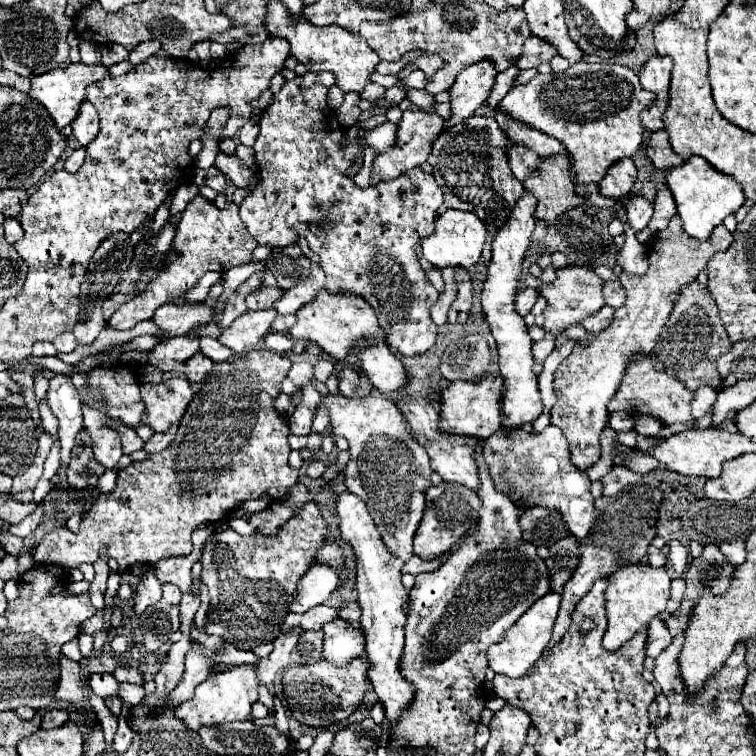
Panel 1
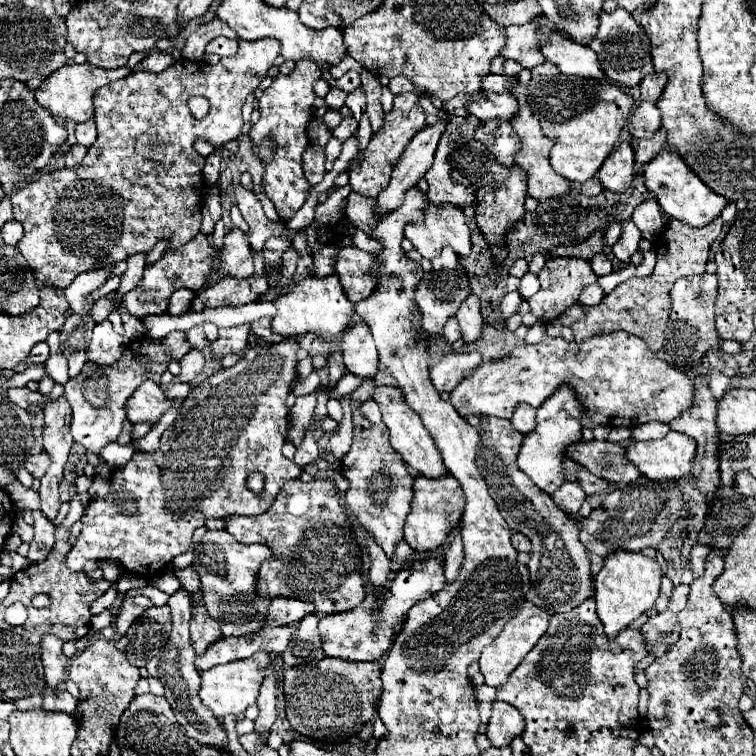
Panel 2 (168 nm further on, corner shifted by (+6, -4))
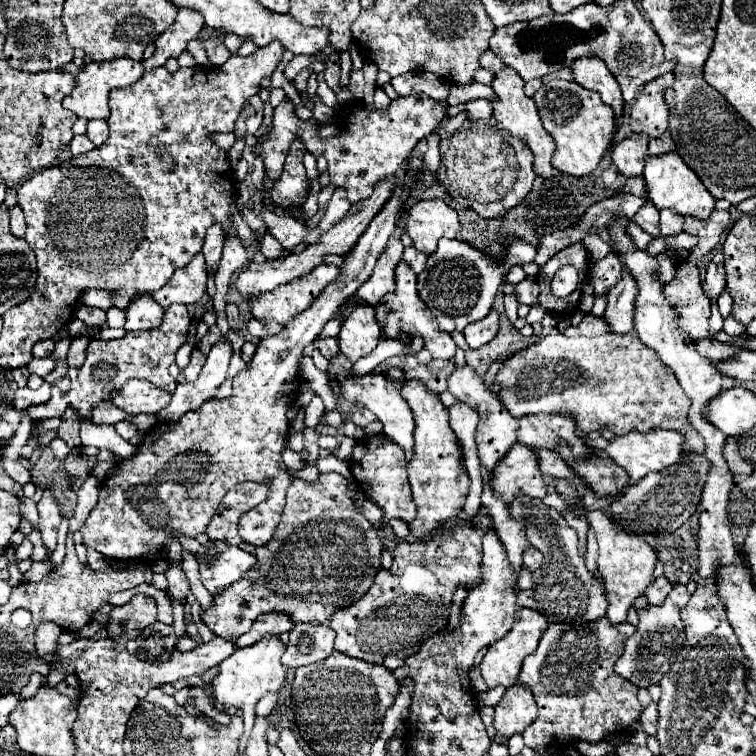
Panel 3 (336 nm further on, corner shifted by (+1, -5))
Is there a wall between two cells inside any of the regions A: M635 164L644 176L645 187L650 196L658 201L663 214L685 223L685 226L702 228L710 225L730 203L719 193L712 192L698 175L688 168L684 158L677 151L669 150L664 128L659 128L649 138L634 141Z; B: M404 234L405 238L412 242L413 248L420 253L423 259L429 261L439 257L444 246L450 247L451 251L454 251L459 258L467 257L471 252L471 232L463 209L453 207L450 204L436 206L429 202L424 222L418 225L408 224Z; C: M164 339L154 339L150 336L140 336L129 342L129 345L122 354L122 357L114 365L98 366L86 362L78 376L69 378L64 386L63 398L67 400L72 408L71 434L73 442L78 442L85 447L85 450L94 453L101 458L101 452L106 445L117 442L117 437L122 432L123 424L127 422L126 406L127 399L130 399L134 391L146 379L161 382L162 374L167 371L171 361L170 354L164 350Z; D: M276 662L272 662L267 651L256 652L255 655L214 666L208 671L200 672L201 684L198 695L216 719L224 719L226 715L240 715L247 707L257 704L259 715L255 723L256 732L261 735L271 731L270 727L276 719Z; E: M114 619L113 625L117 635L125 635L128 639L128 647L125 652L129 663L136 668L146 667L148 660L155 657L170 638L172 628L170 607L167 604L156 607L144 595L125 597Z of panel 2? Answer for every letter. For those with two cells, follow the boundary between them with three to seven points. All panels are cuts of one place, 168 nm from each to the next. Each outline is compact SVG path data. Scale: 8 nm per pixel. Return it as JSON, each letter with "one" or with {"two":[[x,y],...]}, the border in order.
{"A":{"two":[[667,149],[659,153],[641,170]]},"B":"one","C":"one","D":{"two":[[271,661],[265,667],[256,703]]},"E":{"two":[[153,606],[149,607],[126,630],[125,634]]}}

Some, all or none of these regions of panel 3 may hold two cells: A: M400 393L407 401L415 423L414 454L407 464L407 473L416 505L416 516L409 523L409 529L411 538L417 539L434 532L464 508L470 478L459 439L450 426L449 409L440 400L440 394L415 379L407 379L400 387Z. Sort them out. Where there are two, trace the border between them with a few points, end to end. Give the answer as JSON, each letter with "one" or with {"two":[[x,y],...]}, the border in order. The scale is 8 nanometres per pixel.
{"A":"one"}

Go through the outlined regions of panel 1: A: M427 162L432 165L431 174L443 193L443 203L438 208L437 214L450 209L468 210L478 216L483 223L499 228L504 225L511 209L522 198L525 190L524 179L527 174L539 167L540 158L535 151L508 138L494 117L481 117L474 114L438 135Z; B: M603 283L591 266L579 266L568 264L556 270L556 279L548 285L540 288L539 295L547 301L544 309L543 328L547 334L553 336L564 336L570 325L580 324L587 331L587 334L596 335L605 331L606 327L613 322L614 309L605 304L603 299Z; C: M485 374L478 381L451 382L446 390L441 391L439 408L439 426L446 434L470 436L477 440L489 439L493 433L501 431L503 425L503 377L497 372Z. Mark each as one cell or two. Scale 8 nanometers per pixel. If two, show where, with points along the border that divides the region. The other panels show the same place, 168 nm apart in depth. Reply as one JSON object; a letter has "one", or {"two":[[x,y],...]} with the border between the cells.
{"A":{"two":[[513,142],[505,150],[505,154],[511,172],[522,182]]},"B":{"two":[[605,304],[584,317],[580,323]]},"C":"one"}

